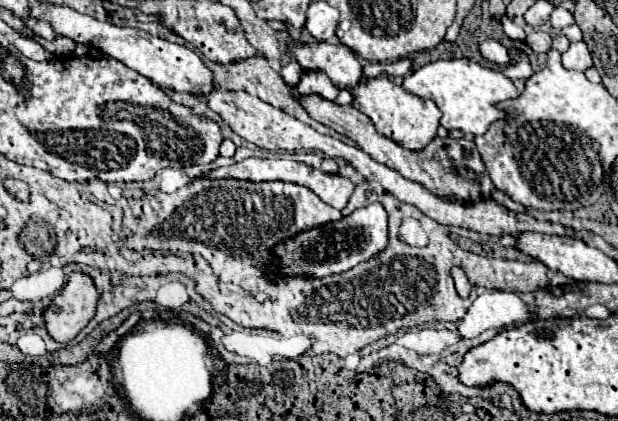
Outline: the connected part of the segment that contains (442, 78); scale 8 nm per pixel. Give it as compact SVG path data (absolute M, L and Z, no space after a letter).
M439 59L435 63L427 63L405 77L401 87L421 99L433 99L433 103L443 113L441 125L445 129L459 129L469 137L483 135L495 119L503 117L495 103L519 95L519 89L513 85L513 81L507 79L501 71L481 67L479 63L473 63L469 59Z

